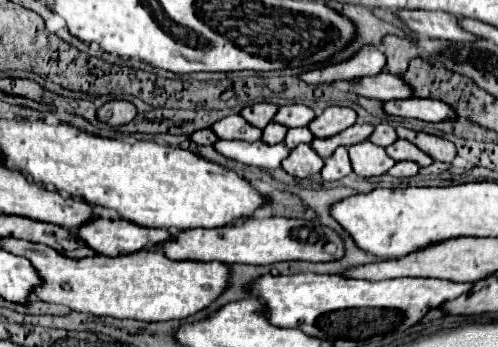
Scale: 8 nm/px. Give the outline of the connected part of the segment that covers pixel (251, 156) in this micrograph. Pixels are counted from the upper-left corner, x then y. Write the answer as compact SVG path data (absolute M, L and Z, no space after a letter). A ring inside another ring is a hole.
M217 140L213 148L225 158L237 160L245 166L259 166L267 170L275 170L289 156L289 150L283 144L269 146L265 142L239 142L239 140Z

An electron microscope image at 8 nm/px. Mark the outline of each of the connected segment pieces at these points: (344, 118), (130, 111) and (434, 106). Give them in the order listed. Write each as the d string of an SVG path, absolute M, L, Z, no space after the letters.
M329 106L321 116L317 116L311 124L309 130L313 132L315 138L331 138L345 128L355 124L355 110L351 108L341 108L341 106Z
M111 100L97 110L97 120L105 122L109 126L123 126L123 124L129 124L135 118L135 114L137 114L137 110L131 102Z
M411 98L411 100L393 100L385 102L387 114L401 116L401 118L417 118L423 122L445 122L445 120L457 120L457 114L453 108L447 108L445 102L427 100L427 98Z

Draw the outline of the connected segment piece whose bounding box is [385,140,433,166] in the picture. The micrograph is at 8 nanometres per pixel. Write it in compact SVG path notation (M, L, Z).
M397 140L395 144L387 146L385 148L387 154L395 160L395 162L401 162L401 160L411 160L411 162L417 162L419 166L429 166L433 160L431 156L427 156L425 152L421 152L415 144L407 142L407 140Z

